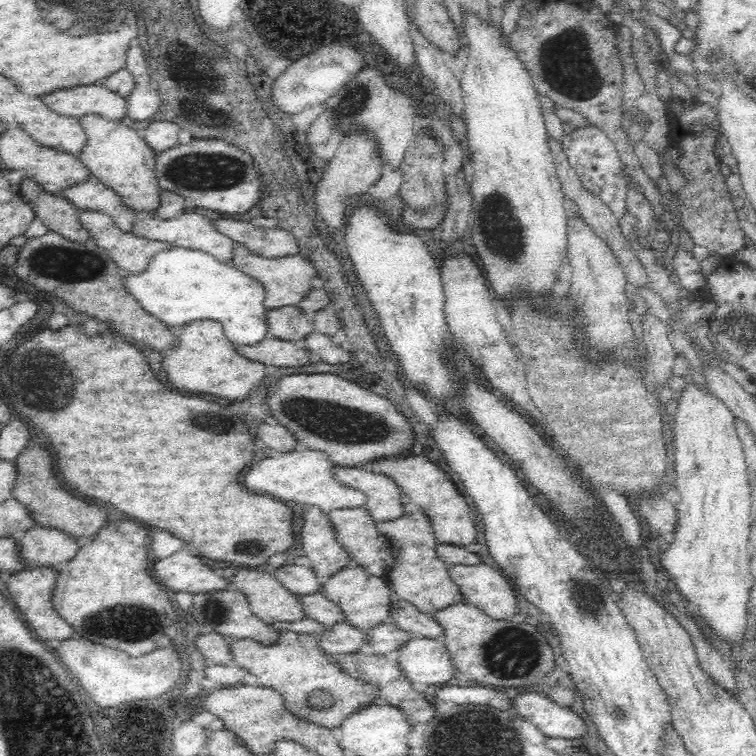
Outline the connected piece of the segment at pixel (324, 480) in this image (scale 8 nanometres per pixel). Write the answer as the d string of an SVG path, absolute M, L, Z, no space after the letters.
M302 447L279 458L267 457L254 466L248 474L248 486L252 486L256 494L272 494L279 501L294 501L304 507L318 507L327 513L340 508L365 506L369 502L368 494L340 481L335 472L337 466L330 454Z

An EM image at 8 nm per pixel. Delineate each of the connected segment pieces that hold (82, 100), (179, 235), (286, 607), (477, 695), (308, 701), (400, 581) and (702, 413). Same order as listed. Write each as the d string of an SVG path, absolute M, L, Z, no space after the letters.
M99 83L58 90L42 98L57 114L80 118L96 115L109 121L123 122L129 114L128 99Z
M184 213L176 218L162 218L155 216L144 216L142 220L137 220L132 228L132 233L139 237L146 237L152 240L174 243L177 247L188 250L200 250L210 253L220 263L232 264L235 260L234 250L237 242L232 240L216 228L215 221L211 221L208 216L199 213Z
M232 566L226 567L221 570L220 573L225 578L231 580L231 583L236 588L244 591L248 597L250 597L250 603L252 603L252 609L266 619L268 622L280 622L280 621L296 621L302 618L308 617L308 611L302 603L302 595L296 593L290 588L286 587L274 574L272 570L268 572L259 572L254 568L248 566Z
M442 686L435 692L435 698L444 701L453 701L458 705L492 705L500 710L515 710L514 698L508 694L485 686Z
M348 621L329 627L322 637L314 632L284 629L280 632L280 640L272 645L265 645L256 639L232 640L232 664L256 675L262 686L284 694L292 713L338 731L346 718L374 705L382 696L382 691L376 683L348 673L340 661L332 659L332 655L370 651L369 645L368 629Z
M424 511L410 513L404 519L398 518L392 522L378 522L378 527L392 539L398 551L398 562L388 576L398 599L410 601L422 612L431 615L448 606L466 603L461 587L450 575L450 565L441 559L436 551L441 542L436 537L432 520Z
M693 379L684 381L680 390L680 400L671 415L675 426L671 433L674 438L675 466L673 470L674 488L679 492L682 502L676 508L679 515L676 535L669 539L669 547L660 555L663 568L672 575L680 591L700 608L702 617L725 641L739 641L741 632L746 628L745 600L752 584L748 569L751 559L749 530L752 523L750 499L750 472L746 463L746 452L738 432L736 415L732 409L704 382Z

